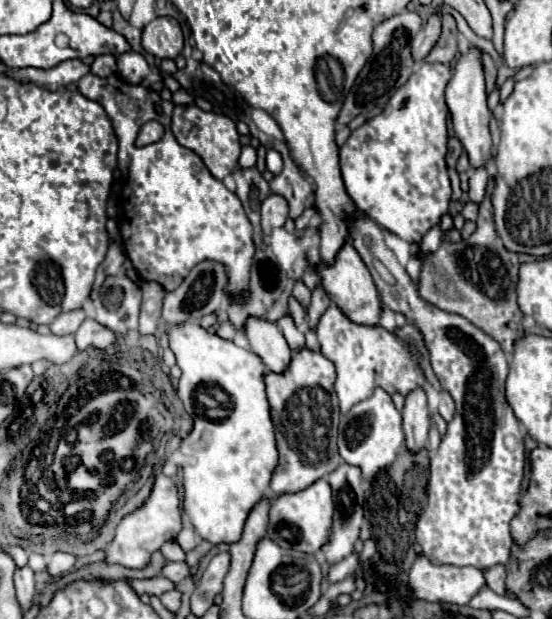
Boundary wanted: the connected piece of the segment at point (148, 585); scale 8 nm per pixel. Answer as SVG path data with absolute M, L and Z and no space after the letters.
M153 577L153 579L143 579L143 581L135 581L135 579L129 579L131 587L141 595L141 593L149 593L149 595L161 595L165 591L171 591L175 585L165 579L165 577Z

